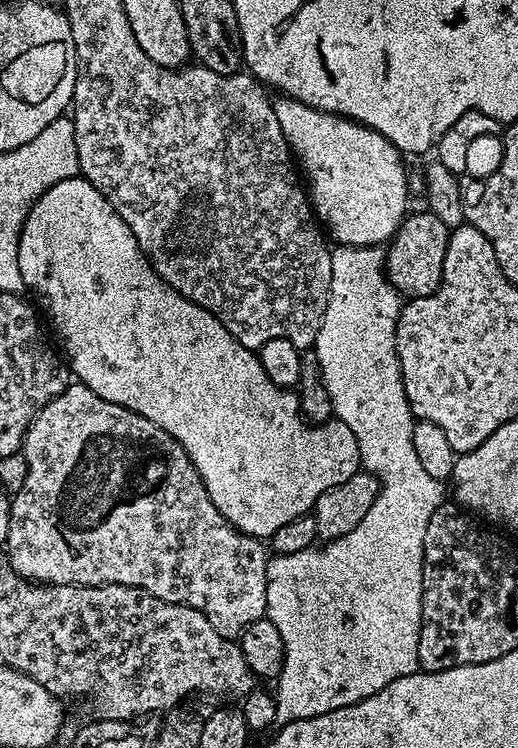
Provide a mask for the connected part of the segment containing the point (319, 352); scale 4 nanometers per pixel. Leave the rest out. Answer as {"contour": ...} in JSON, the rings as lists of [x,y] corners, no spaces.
{"contour":[[[377,245],[356,248],[336,246],[332,248],[330,290],[322,318],[322,326],[316,335],[314,351],[318,358],[318,366],[322,370],[326,391],[330,393],[333,417],[346,422],[346,426],[350,426],[354,438],[358,438],[358,450],[360,451],[363,471],[372,473],[380,481],[380,493],[378,498],[374,498],[374,506],[370,506],[370,510],[366,510],[366,518],[362,518],[362,522],[358,522],[358,526],[354,526],[354,530],[350,530],[350,534],[342,534],[342,538],[327,541],[323,546],[298,550],[298,554],[273,555],[268,561],[268,569],[266,570],[266,618],[270,622],[274,622],[274,626],[278,626],[278,634],[282,634],[282,642],[284,643],[284,665],[274,684],[276,718],[280,722],[309,720],[315,716],[330,714],[330,710],[338,710],[342,706],[362,702],[366,698],[370,698],[370,694],[378,694],[378,690],[382,690],[382,686],[390,686],[390,682],[394,682],[398,678],[406,678],[420,668],[418,642],[420,641],[420,623],[422,622],[420,607],[422,606],[424,539],[426,538],[426,526],[430,522],[430,514],[434,514],[434,510],[439,504],[445,503],[446,496],[444,496],[445,485],[438,478],[430,478],[430,473],[422,467],[422,461],[414,450],[416,420],[412,415],[412,408],[408,405],[406,390],[400,373],[398,354],[396,353],[396,327],[400,317],[402,297],[396,291],[396,288],[389,283],[388,277],[384,273],[385,255],[385,251]]]}

